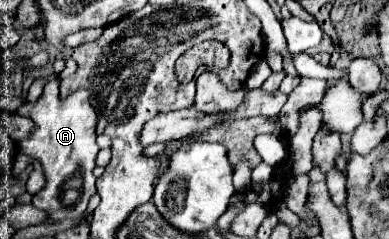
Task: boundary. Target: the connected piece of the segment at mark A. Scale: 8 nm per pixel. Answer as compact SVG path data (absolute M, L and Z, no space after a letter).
M50 79L36 103L24 103L18 115L34 121L34 131L30 137L20 141L22 153L38 159L46 173L46 187L32 197L36 209L48 209L50 217L46 223L54 223L66 217L78 217L88 207L90 197L96 193L96 177L92 169L96 167L96 109L90 103L90 93L86 89L74 91L70 97L60 99L58 79Z

